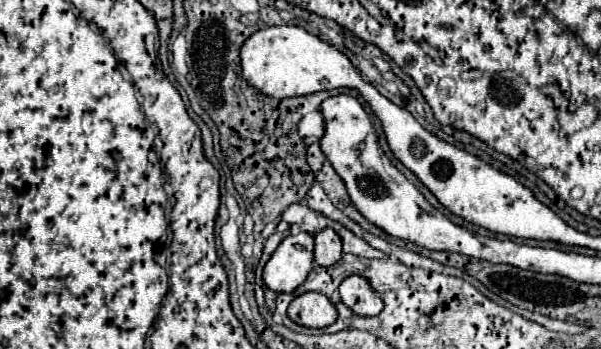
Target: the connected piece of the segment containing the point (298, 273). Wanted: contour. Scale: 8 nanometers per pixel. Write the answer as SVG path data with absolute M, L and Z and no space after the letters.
M309 233L285 237L263 269L263 283L275 293L293 293L313 265L313 237Z

